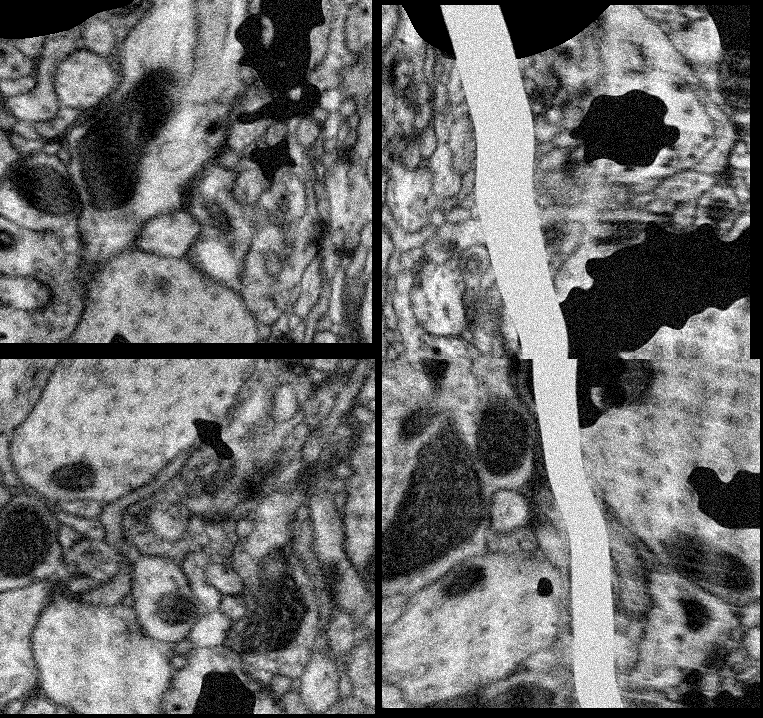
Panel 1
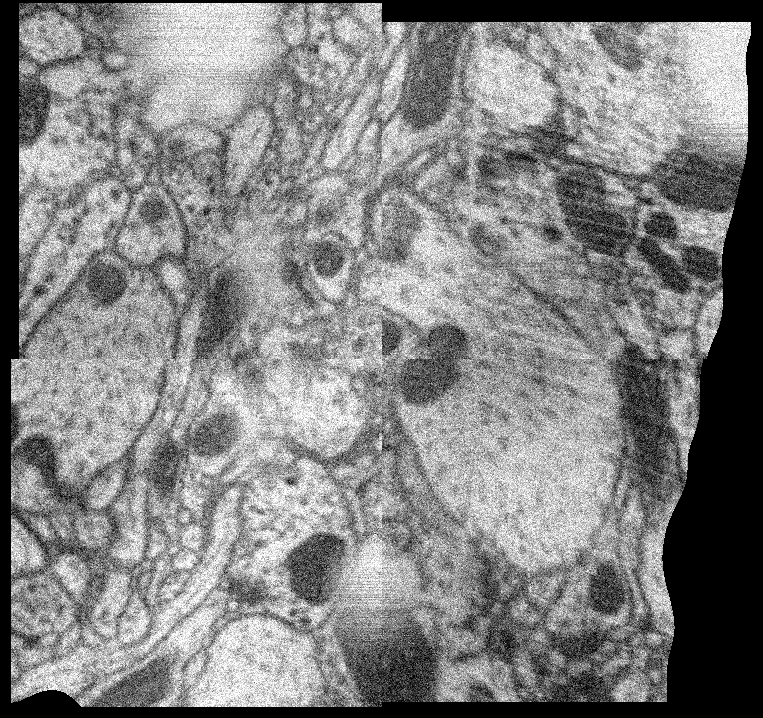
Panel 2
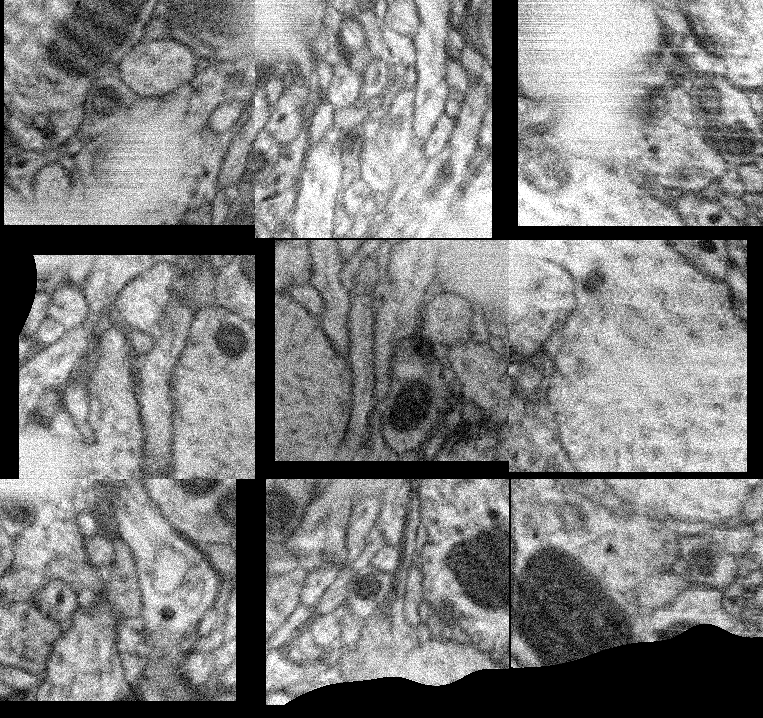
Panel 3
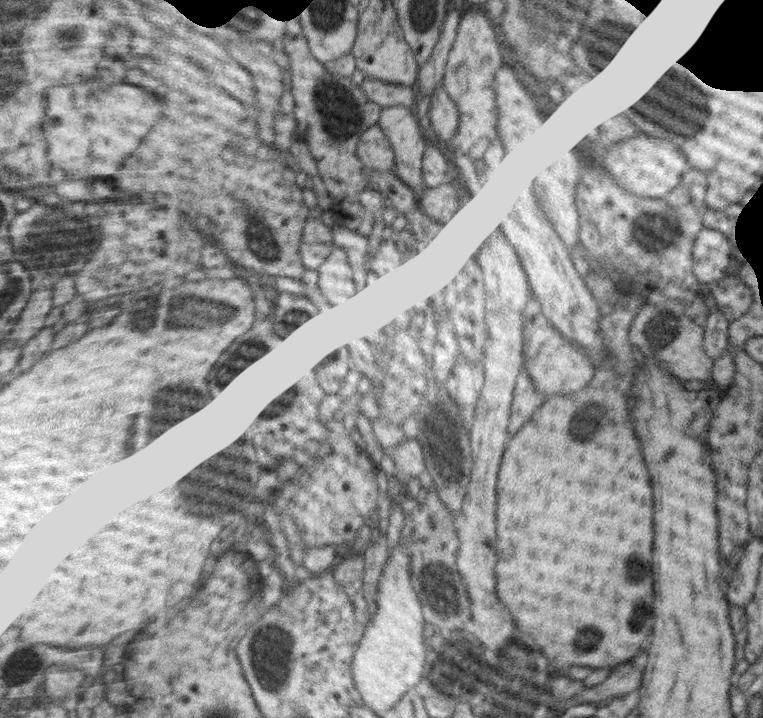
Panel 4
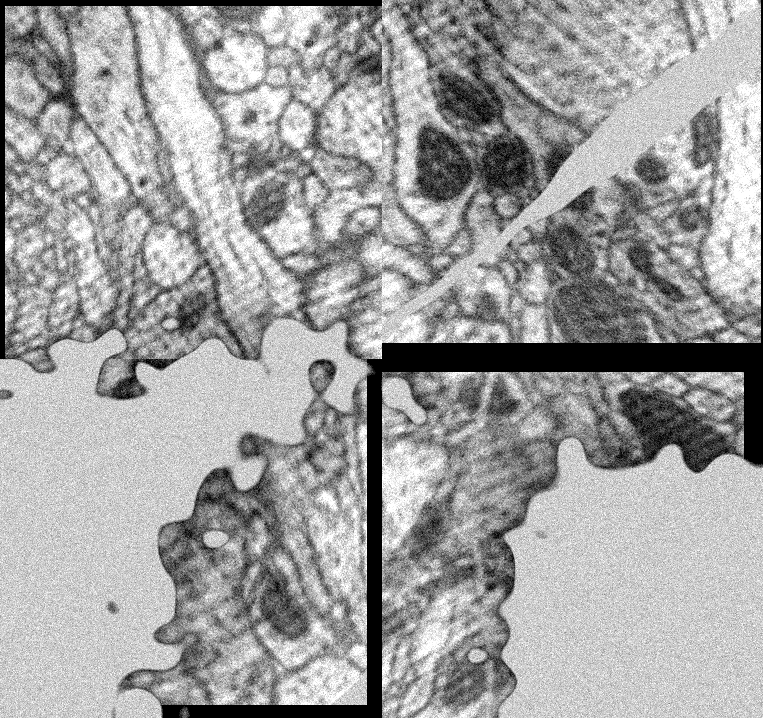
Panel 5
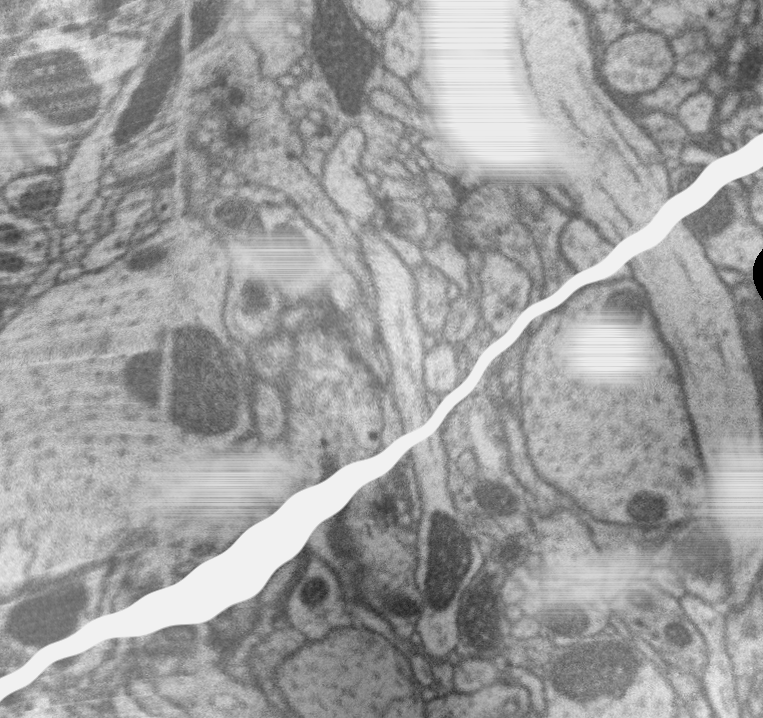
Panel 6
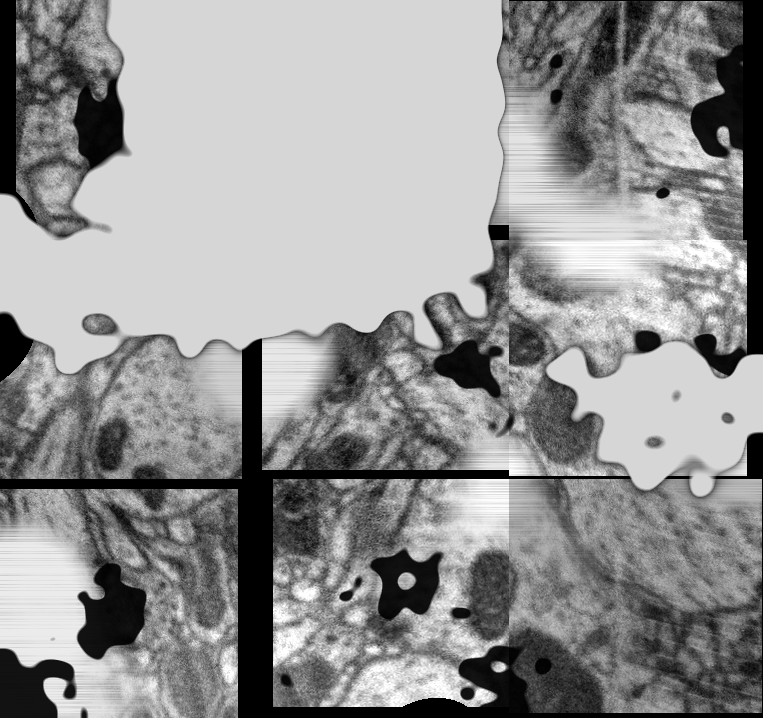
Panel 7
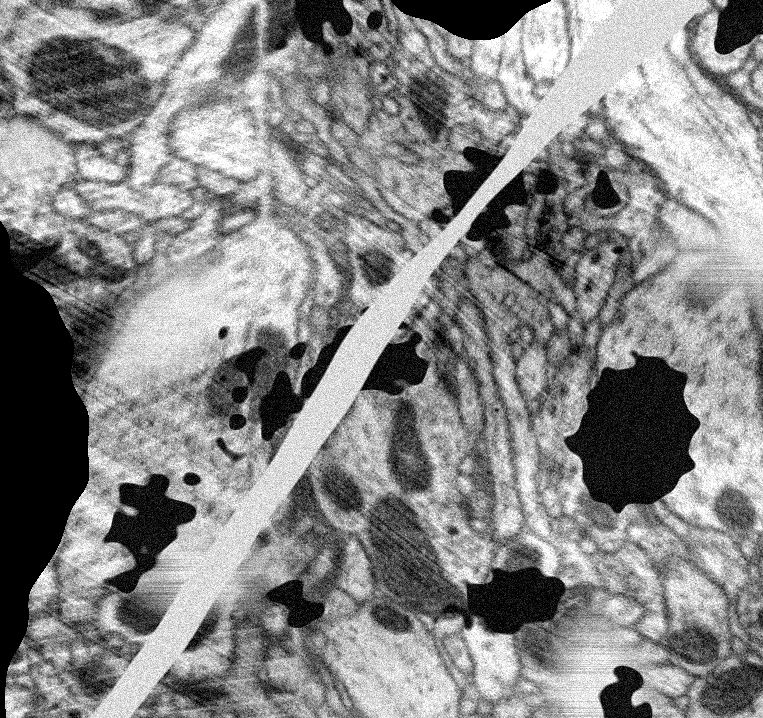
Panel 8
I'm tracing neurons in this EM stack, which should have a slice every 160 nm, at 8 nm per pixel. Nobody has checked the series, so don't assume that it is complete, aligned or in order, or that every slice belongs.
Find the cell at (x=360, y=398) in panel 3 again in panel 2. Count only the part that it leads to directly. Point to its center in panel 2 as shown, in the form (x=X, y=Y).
(x=100, y=496)

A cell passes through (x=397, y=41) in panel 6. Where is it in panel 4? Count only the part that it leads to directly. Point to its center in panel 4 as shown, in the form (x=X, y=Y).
(x=408, y=145)

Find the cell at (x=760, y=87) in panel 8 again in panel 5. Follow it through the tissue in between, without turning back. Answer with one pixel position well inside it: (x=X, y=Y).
(x=297, y=125)

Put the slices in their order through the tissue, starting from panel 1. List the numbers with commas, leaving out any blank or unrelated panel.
1, 8, 6, 5, 4, 7, 2, 3

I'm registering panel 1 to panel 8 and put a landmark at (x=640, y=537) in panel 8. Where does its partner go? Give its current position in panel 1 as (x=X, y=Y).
(x=194, y=507)

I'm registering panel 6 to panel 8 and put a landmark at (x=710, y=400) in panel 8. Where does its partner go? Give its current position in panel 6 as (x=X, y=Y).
(x=646, y=407)

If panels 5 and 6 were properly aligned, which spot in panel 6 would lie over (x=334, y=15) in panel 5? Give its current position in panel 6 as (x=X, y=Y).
(x=756, y=12)

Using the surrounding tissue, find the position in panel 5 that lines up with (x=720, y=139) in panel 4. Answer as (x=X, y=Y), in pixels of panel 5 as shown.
(x=295, y=24)

